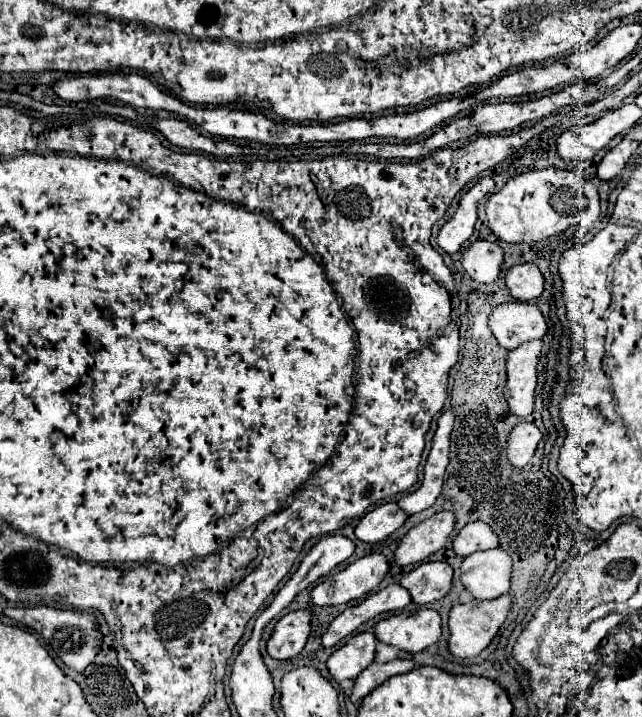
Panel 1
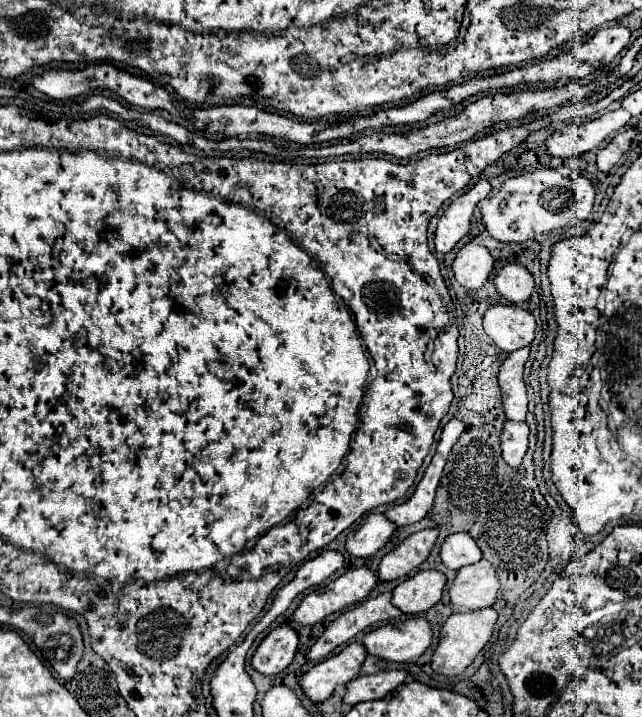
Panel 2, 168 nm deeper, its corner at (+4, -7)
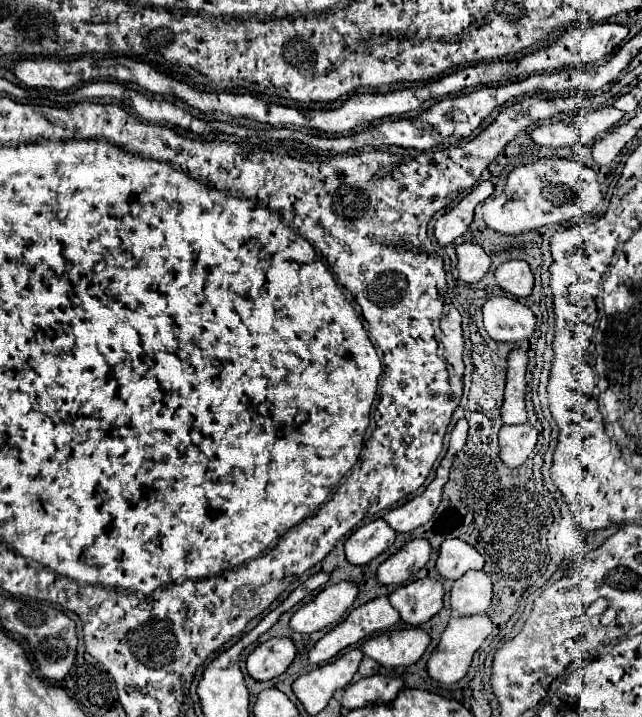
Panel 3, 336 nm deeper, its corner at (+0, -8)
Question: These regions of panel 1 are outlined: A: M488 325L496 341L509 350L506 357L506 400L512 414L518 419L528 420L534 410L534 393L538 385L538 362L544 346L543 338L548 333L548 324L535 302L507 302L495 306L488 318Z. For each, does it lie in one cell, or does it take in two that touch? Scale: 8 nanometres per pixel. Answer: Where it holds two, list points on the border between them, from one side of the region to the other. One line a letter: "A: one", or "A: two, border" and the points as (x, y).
A: two, border (541, 339), (534, 338), (524, 341), (509, 350)

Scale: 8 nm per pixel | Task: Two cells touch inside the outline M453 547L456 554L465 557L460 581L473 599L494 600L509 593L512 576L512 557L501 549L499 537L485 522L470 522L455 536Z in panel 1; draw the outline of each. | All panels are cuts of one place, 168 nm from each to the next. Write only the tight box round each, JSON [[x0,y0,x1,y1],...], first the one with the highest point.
[[453,522,500,557],[460,547,512,600]]

